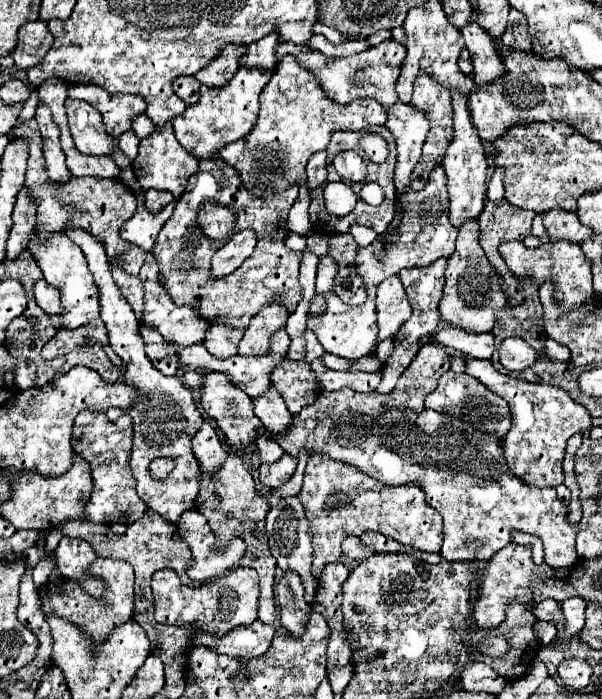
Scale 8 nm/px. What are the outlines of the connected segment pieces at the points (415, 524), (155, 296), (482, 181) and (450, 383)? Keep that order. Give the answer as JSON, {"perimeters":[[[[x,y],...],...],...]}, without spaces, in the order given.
{"perimeters":[[[[312,453],[306,465],[300,499],[306,507],[310,531],[314,535],[314,577],[320,577],[328,563],[340,561],[342,541],[346,537],[362,535],[364,531],[380,531],[404,545],[422,551],[438,553],[442,547],[442,515],[426,503],[418,483],[390,487],[364,475],[362,471],[356,471],[352,465]]],[[[150,253],[146,255],[146,259],[138,276],[144,287],[142,325],[156,329],[168,343],[174,343],[178,347],[188,347],[188,345],[194,345],[194,343],[202,343],[204,341],[204,333],[206,333],[210,321],[204,319],[204,317],[198,317],[198,311],[192,305],[176,307],[176,303],[172,303],[170,295],[164,291],[164,285],[160,283],[160,269],[158,269],[156,257],[152,257]]],[[[450,91],[452,93],[452,105],[454,105],[454,137],[448,145],[448,151],[444,155],[444,171],[448,177],[448,201],[450,201],[450,223],[454,227],[460,227],[462,221],[474,219],[484,209],[486,199],[486,181],[488,181],[488,161],[482,147],[480,137],[476,135],[476,127],[472,123],[472,113],[468,111],[468,95],[462,91]]],[[[446,371],[440,381],[438,387],[426,397],[426,407],[436,409],[436,411],[448,411],[458,415],[464,421],[472,421],[474,427],[478,431],[484,433],[494,433],[496,437],[504,439],[506,433],[510,431],[510,411],[508,411],[508,403],[504,403],[504,399],[500,399],[496,393],[488,391],[488,387],[484,387],[478,379],[472,379],[466,373],[452,373]]]]}

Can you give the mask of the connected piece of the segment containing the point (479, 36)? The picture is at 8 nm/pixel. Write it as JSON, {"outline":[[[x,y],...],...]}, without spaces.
{"outline":[[[470,21],[462,29],[462,37],[466,41],[466,49],[472,55],[474,83],[478,87],[494,81],[498,75],[504,73],[504,65],[500,61],[496,43],[492,41],[492,37],[482,27],[476,27],[476,21]]]}

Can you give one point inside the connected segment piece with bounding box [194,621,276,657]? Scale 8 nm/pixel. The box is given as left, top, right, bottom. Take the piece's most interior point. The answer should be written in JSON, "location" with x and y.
{"location":[252,641]}

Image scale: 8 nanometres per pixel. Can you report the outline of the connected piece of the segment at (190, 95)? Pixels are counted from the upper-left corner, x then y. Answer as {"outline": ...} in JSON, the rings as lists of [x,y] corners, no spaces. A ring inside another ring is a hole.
{"outline":[[[178,77],[174,81],[174,93],[186,103],[186,105],[192,105],[198,101],[198,89],[200,89],[200,83],[196,77]]]}

